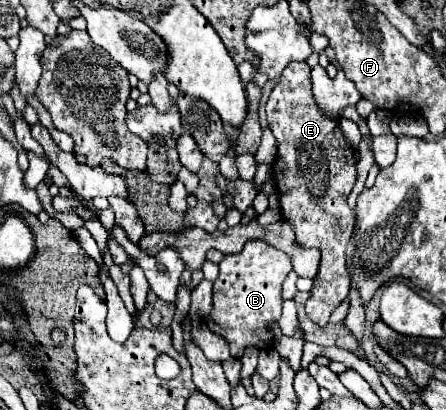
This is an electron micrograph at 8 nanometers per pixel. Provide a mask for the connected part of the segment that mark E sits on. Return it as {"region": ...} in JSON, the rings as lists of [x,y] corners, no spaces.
{"region":[[[305,61],[289,63],[283,69],[267,101],[267,121],[279,147],[271,181],[281,199],[281,213],[295,229],[297,241],[303,247],[317,247],[321,251],[321,267],[313,279],[313,291],[305,309],[313,323],[325,327],[335,307],[349,295],[345,247],[353,235],[355,213],[347,205],[347,195],[357,181],[355,151],[347,145],[339,121],[325,115],[317,105]]]}

